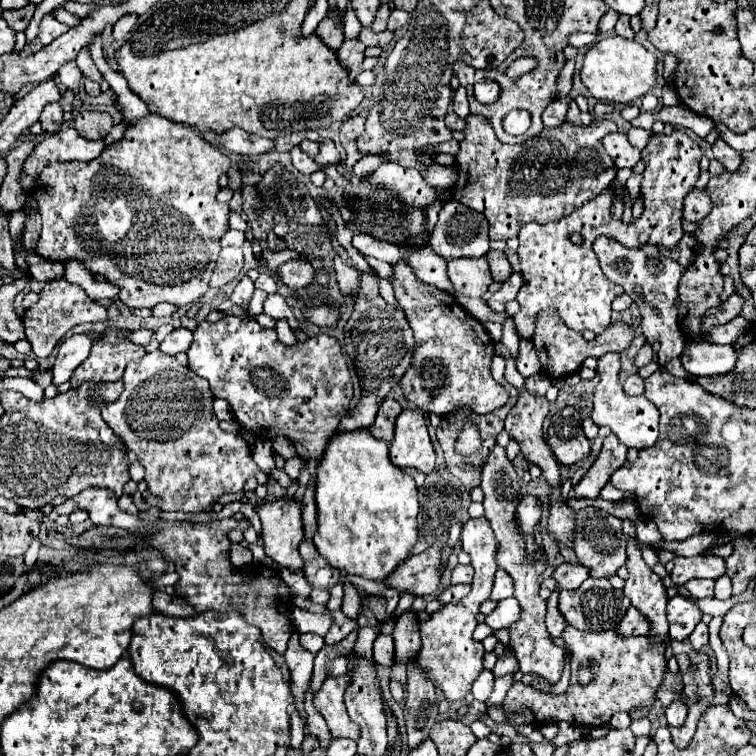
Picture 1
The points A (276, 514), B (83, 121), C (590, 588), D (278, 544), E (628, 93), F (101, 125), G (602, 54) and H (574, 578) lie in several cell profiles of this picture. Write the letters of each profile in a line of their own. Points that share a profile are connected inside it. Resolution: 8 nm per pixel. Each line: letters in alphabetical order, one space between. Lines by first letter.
A D
B F
C
E G
H

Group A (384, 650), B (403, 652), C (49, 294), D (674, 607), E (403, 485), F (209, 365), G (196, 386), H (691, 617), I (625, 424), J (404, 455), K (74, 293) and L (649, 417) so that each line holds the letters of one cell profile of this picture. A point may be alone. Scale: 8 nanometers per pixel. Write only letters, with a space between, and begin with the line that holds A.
A
B
C K
D H
E
F
G
I L
J

